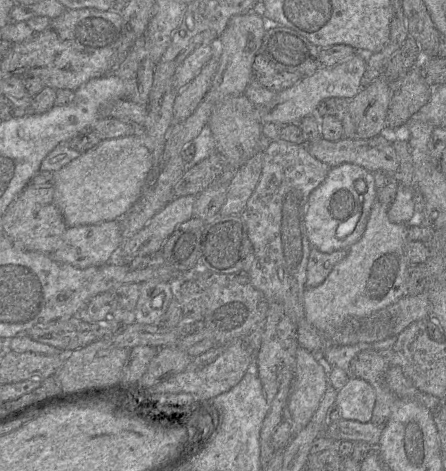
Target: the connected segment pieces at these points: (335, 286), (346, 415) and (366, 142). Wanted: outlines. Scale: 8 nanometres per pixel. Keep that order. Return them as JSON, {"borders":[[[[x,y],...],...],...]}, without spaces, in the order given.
{"borders":[[[[376,200],[362,237],[347,250],[346,256],[321,285],[305,289],[303,306],[306,320],[325,337],[330,337],[346,318],[366,316],[400,300],[406,293],[406,272],[409,267],[404,251],[408,227],[408,224],[391,222],[388,210]]],[[[351,377],[337,391],[336,405],[344,420],[370,422],[376,395],[373,387],[365,380]]],[[[383,135],[368,139],[341,138],[328,141],[320,137],[307,142],[310,154],[332,168],[350,163],[361,166],[371,173],[382,170],[395,174],[399,169],[399,159],[392,143]]]]}

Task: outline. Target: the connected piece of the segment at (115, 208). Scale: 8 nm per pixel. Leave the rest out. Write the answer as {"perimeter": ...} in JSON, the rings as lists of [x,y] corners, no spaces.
{"perimeter":[[[139,130],[124,137],[101,140],[94,148],[53,172],[54,202],[67,227],[120,220],[139,198],[151,170],[152,156]]]}

